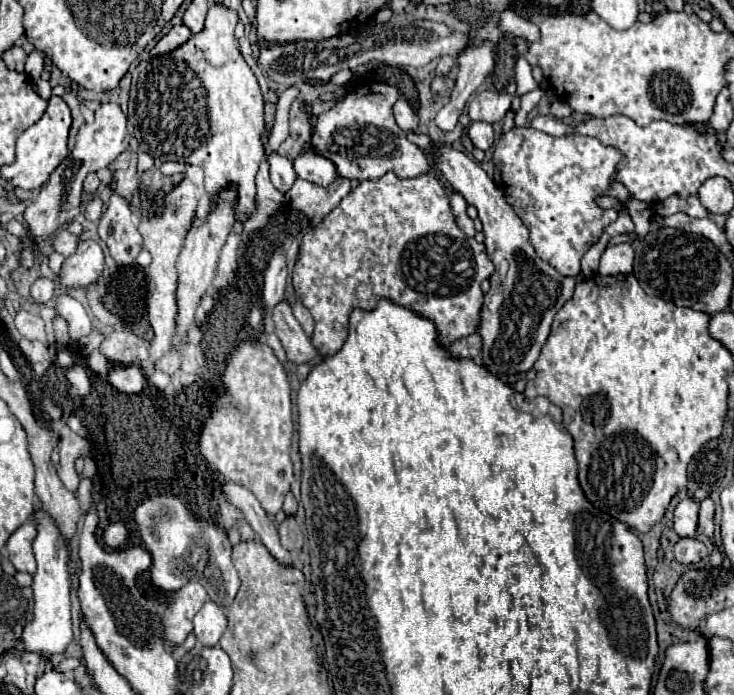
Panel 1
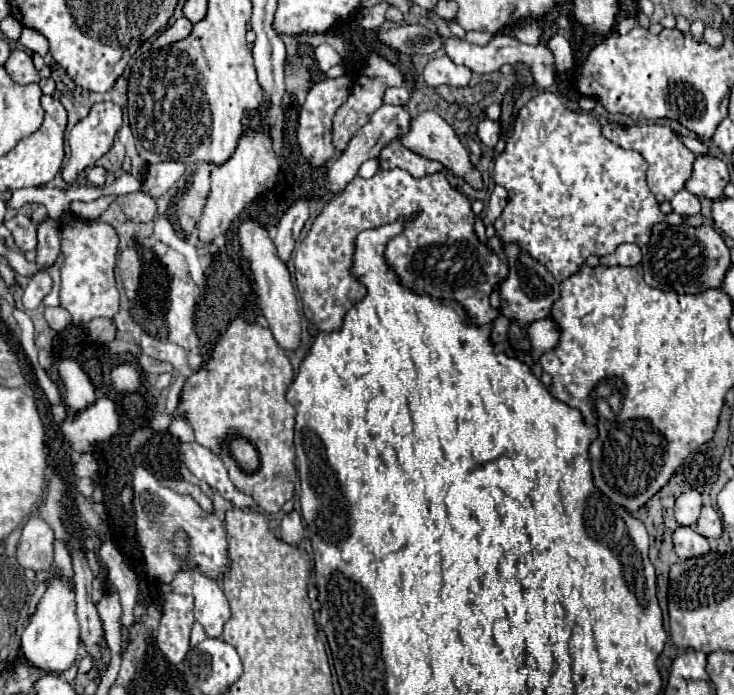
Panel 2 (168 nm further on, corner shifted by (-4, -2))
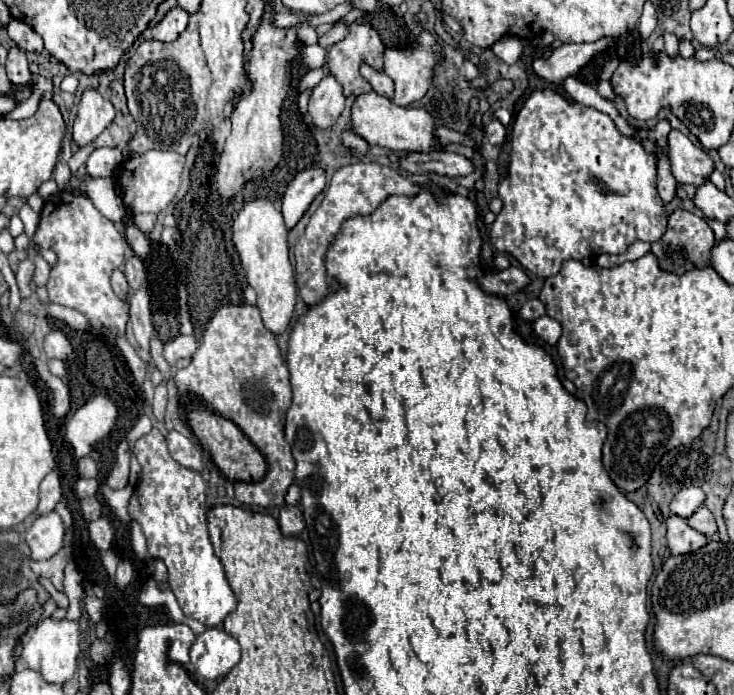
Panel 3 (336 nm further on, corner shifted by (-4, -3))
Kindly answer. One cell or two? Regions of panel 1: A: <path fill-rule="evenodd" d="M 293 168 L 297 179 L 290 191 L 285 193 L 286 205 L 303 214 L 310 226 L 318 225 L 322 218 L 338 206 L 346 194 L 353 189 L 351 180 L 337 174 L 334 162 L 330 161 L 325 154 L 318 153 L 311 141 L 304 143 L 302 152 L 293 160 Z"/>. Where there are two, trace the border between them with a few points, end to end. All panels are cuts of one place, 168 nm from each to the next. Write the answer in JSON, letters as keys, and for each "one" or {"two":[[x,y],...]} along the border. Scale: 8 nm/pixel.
{"A":{"two":[[336,173],[327,185],[318,184],[300,176],[297,177]]}}

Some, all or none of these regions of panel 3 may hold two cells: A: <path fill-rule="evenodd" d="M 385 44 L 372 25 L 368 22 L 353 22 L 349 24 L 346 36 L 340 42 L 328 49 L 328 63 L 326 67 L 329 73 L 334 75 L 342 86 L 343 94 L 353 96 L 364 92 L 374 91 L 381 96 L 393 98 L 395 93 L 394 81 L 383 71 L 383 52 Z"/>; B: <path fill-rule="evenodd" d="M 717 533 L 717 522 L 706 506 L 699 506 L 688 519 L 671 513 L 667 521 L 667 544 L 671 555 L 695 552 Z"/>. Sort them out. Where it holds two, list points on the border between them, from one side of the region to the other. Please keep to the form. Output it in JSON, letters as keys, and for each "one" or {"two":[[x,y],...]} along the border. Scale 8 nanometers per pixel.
{"A":{"two":[[382,71],[366,62],[358,68],[359,73],[372,90]]},"B":{"two":[[686,519],[685,521],[693,529],[704,533],[709,538]]}}

